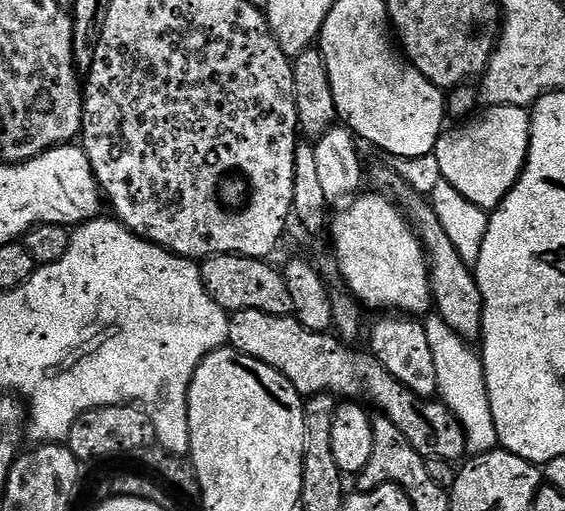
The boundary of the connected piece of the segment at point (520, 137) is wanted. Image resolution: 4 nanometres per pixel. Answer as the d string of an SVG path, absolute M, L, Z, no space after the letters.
M493 106L486 111L484 118L476 117L472 126L463 126L460 130L448 129L437 140L433 161L439 165L441 178L449 184L455 182L459 186L459 192L471 195L471 202L480 209L490 212L500 206L503 197L517 184L517 180L523 175L523 165L527 162L527 153L531 143L531 116L521 106Z

